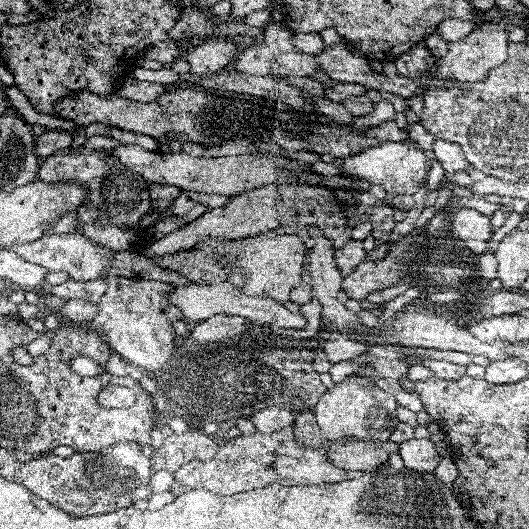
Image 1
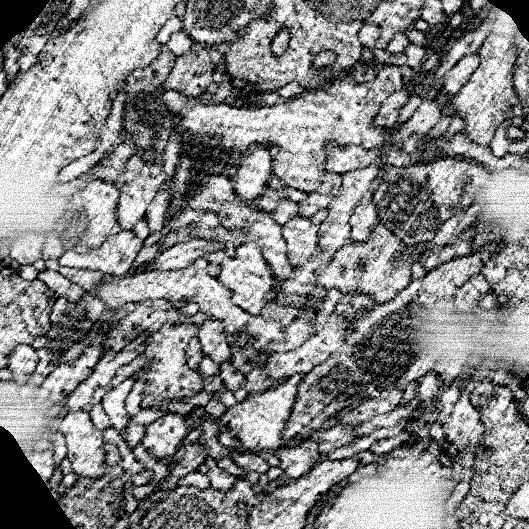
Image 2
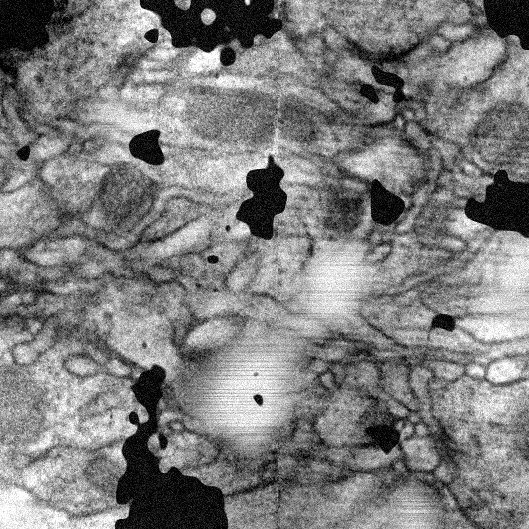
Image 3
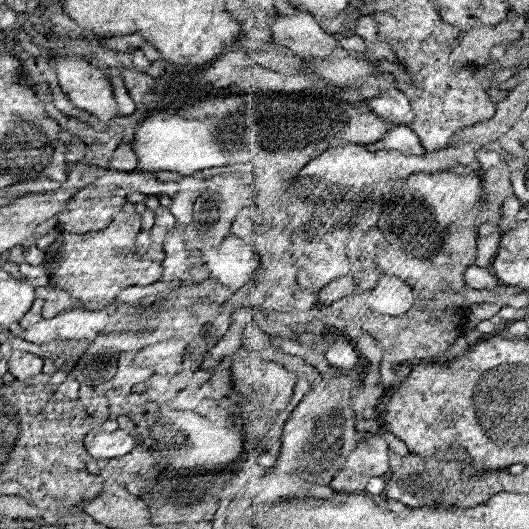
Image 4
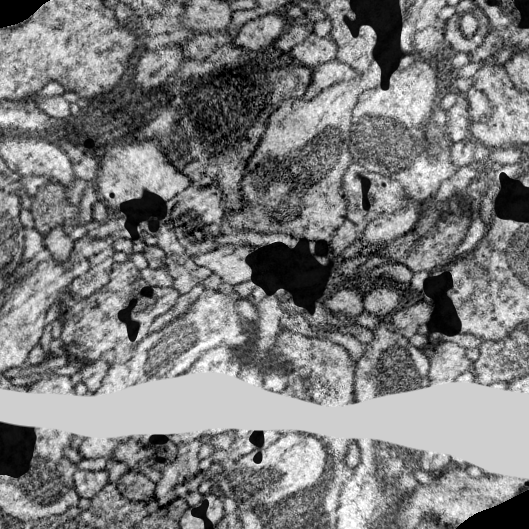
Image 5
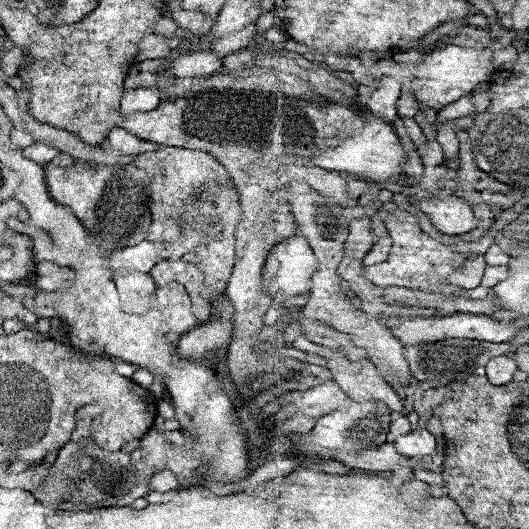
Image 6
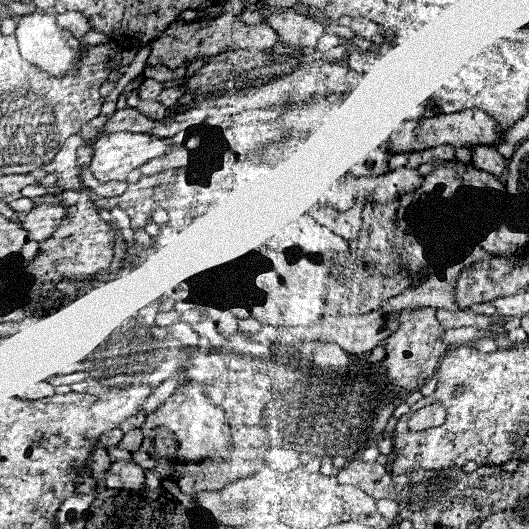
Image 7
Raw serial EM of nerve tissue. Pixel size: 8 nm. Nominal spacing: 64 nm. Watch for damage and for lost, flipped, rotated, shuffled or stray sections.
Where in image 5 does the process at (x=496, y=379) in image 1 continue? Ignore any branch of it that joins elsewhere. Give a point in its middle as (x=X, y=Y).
(x=88, y=485)

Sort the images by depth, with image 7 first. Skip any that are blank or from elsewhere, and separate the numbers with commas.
7, 1, 3, 2, 6, 4, 5

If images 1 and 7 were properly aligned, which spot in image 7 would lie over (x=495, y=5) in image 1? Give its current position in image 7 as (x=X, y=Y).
(x=30, y=1)

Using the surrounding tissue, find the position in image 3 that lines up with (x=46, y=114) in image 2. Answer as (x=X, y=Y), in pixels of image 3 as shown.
(x=309, y=526)

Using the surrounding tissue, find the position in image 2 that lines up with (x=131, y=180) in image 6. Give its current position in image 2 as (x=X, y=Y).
(x=418, y=228)

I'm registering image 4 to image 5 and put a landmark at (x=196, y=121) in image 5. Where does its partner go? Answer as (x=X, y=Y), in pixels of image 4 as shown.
(x=259, y=118)

